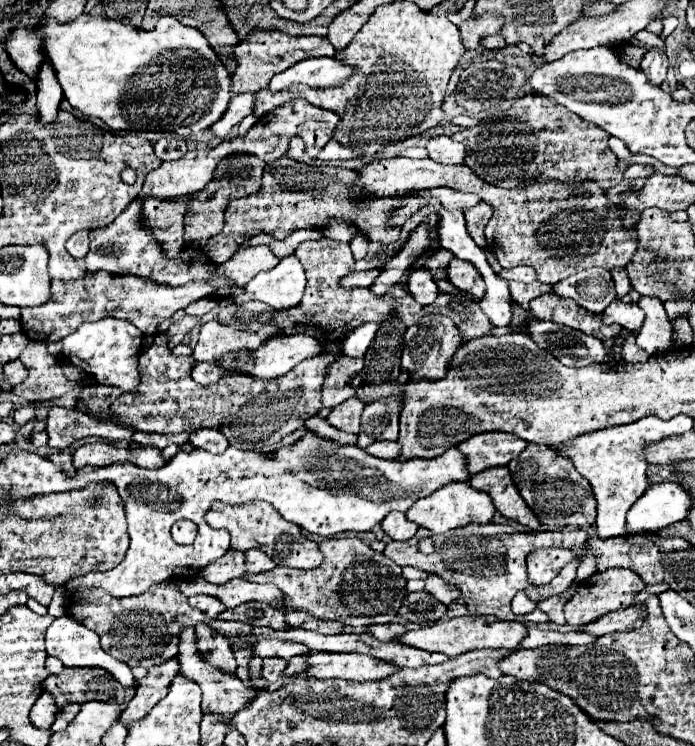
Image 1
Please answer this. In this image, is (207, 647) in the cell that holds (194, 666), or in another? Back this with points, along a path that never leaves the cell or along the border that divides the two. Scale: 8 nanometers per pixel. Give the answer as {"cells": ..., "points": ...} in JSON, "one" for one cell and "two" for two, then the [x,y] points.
{"cells":"two","points":[[195,628],[196,649],[200,653],[201,658],[205,659],[213,668],[219,669],[222,673],[227,673],[229,676],[234,676],[235,674]]}

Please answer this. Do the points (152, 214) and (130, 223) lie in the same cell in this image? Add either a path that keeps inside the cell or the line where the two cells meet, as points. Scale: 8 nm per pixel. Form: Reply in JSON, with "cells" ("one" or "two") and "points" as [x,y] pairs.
{"cells":"two","points":[[143,202],[140,213],[141,220],[145,223],[145,226],[149,227],[153,240],[156,240],[157,244],[161,245],[164,253]]}

